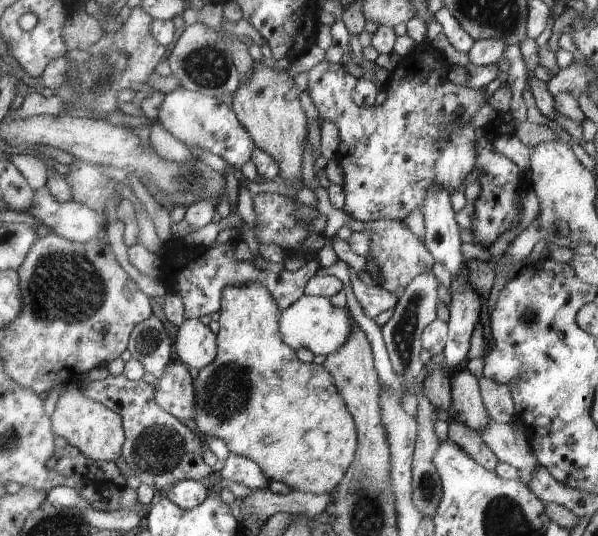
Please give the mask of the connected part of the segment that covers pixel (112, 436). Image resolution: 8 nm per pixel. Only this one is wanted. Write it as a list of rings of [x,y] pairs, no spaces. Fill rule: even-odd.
[[[77,382],[68,383],[65,387],[50,416],[56,439],[78,448],[91,460],[116,463],[121,456],[121,449],[125,442],[125,431],[120,414],[115,414],[114,410],[87,398],[82,394]]]

